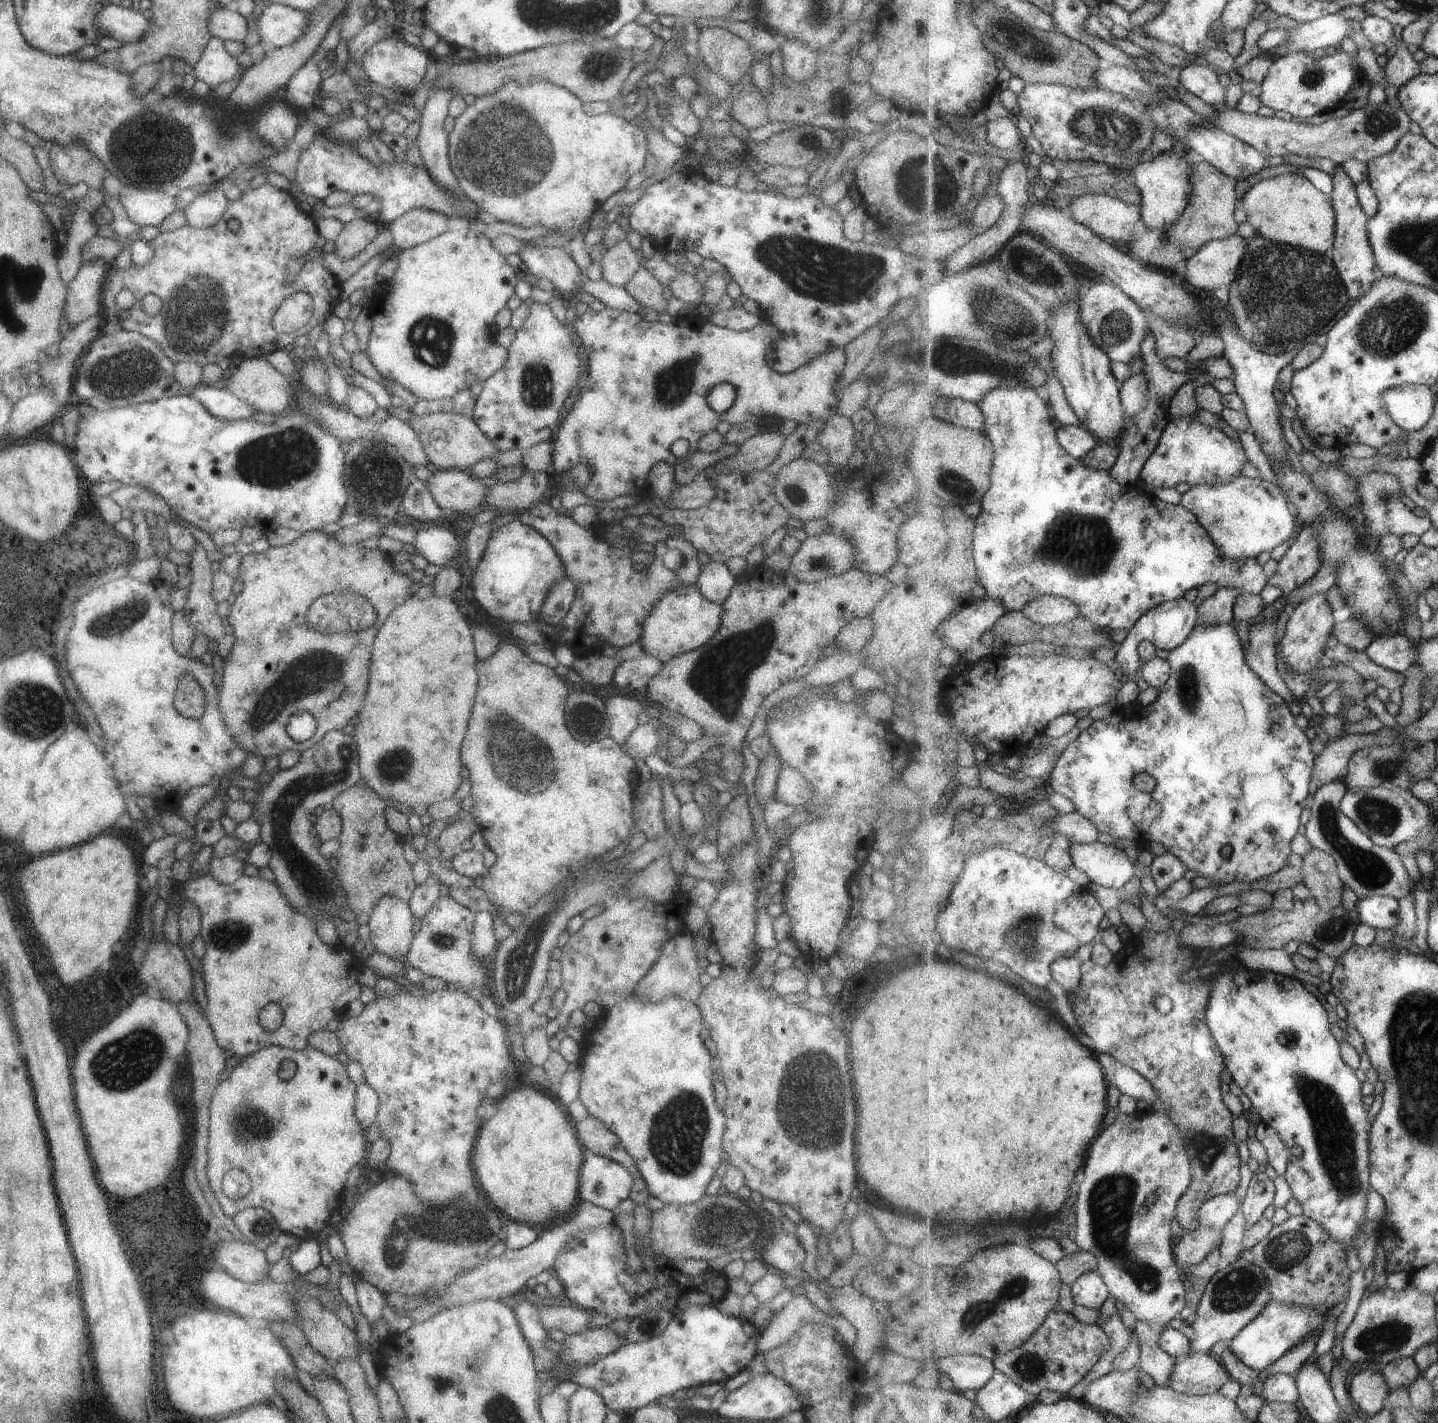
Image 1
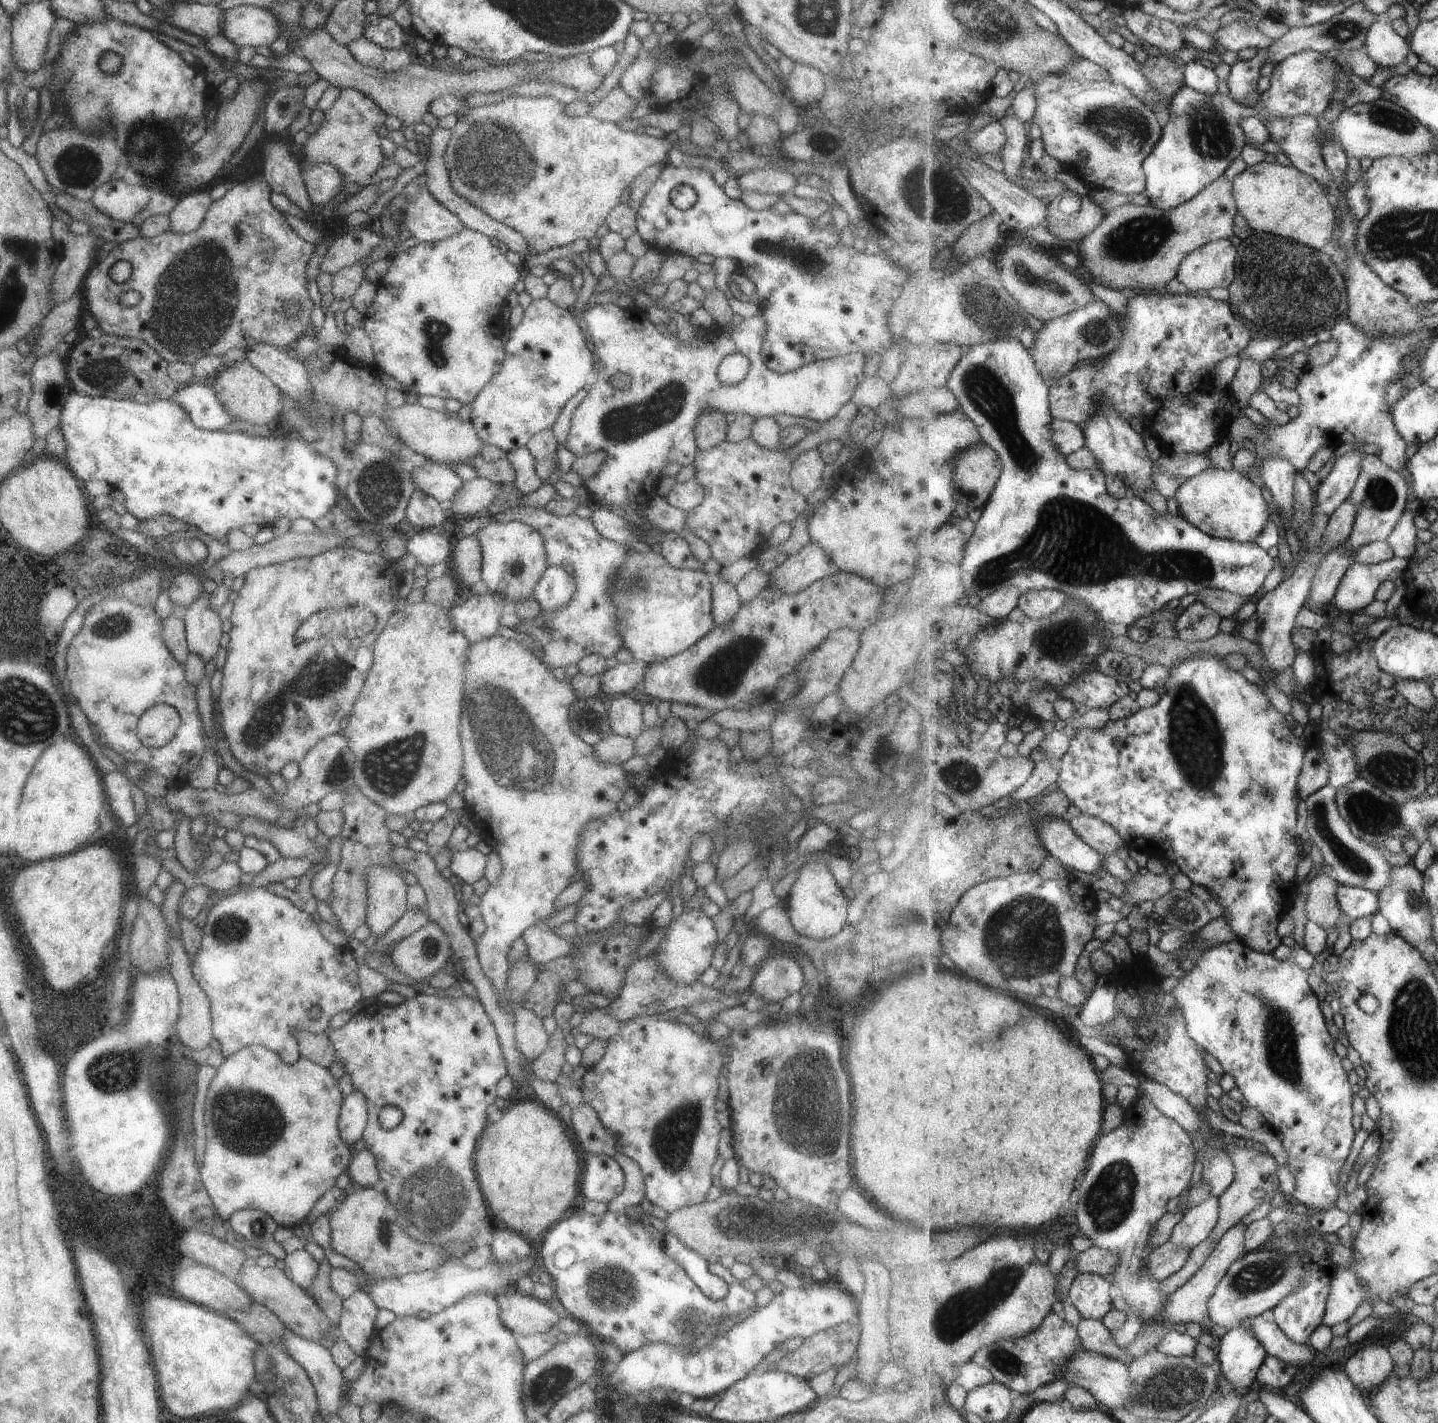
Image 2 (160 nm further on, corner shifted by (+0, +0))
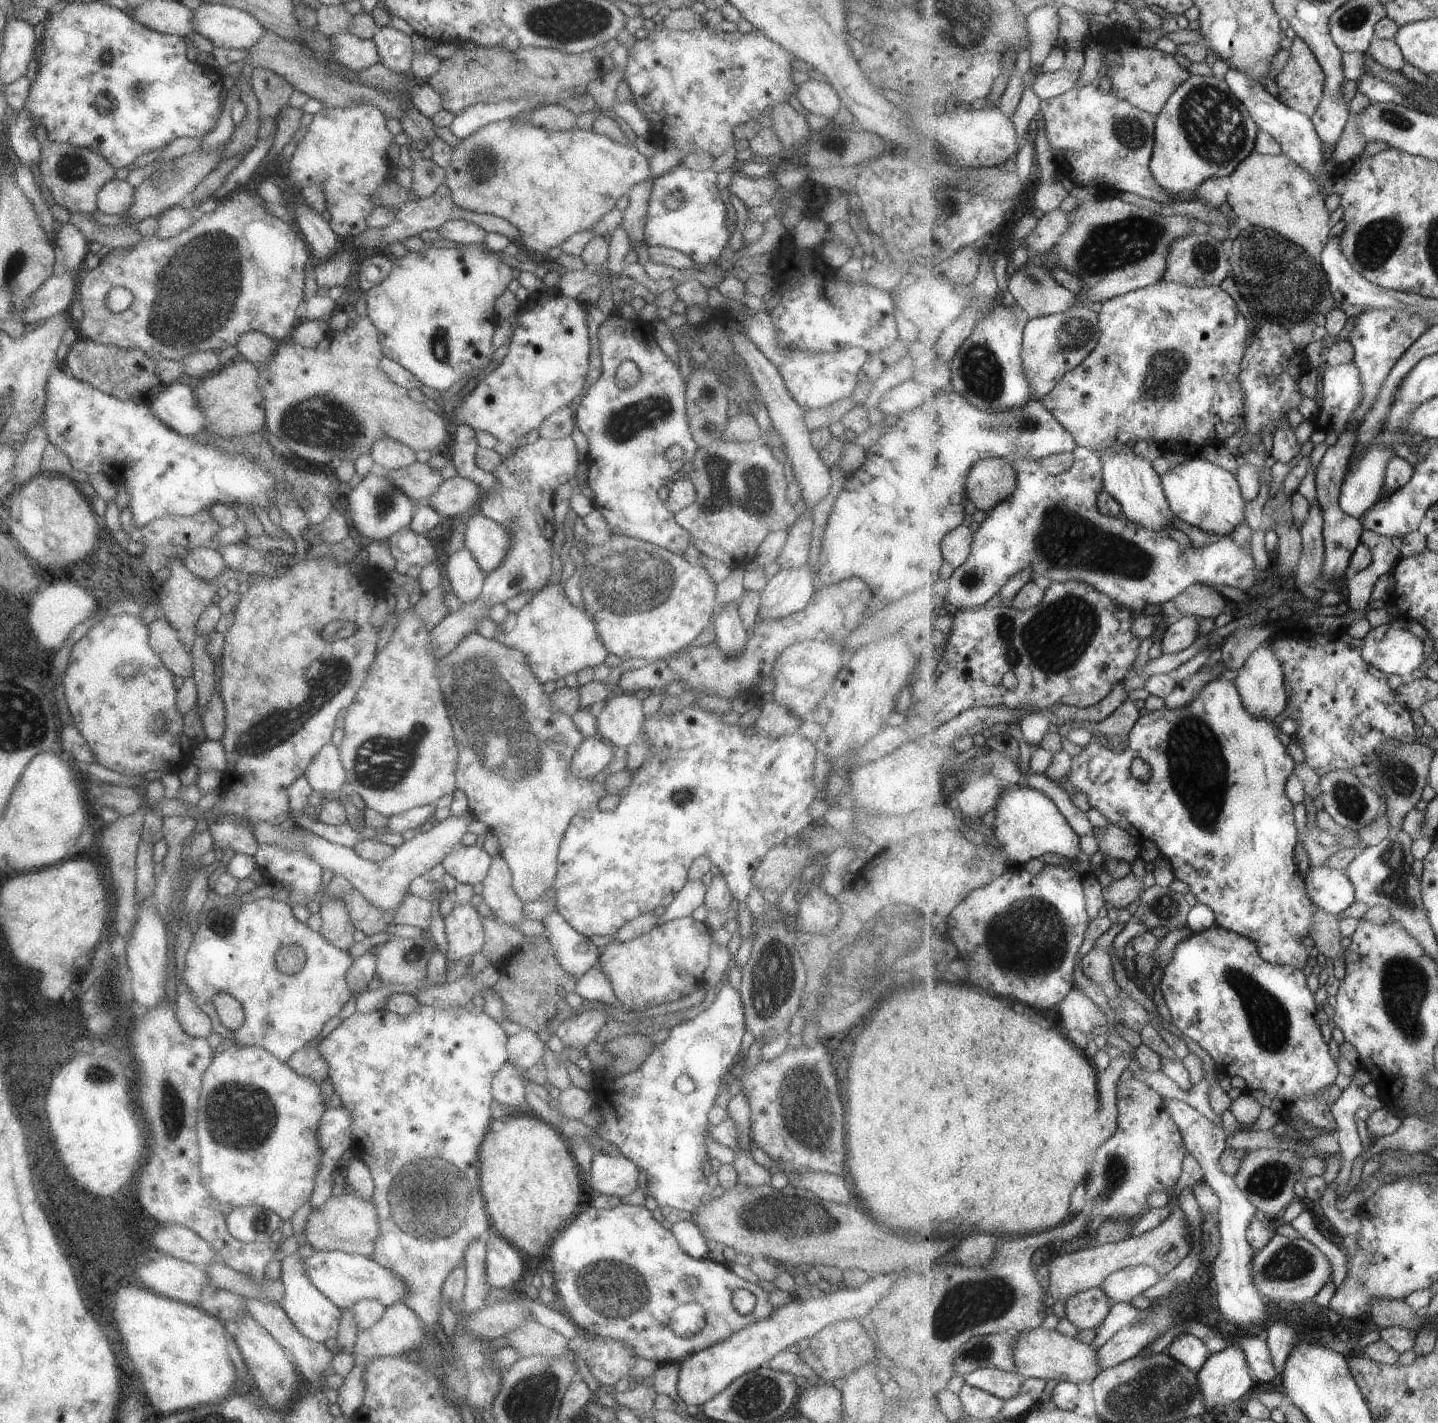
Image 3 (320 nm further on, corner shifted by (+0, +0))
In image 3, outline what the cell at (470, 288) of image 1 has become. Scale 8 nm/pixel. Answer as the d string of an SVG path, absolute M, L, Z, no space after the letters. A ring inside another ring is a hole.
M467 243L460 248L427 247L423 252L409 252L403 258L392 258L391 270L369 290L360 293L365 301L366 317L378 334L382 356L396 362L421 384L444 391L473 370L483 370L491 358L493 301L512 279L511 262L502 264L483 244ZM443 340L445 354L441 360L433 356L433 344Z

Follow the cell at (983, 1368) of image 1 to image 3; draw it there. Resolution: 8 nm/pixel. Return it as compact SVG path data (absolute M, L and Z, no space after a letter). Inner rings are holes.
M979 1369L965 1376L959 1384L970 1384L981 1390L990 1392L1003 1400L1010 1401L1021 1394L1022 1384L1026 1378L1017 1371L999 1369Z

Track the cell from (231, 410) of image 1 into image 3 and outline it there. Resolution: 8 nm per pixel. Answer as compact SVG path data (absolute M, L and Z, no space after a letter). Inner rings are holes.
M173 381L161 389L147 404L151 414L182 435L198 436L203 431L204 416L196 405L194 394L187 384Z

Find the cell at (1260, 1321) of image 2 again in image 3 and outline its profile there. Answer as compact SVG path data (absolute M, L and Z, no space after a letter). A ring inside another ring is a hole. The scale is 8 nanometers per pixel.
M1168 1097L1164 1099L1164 1104L1171 1112L1173 1120L1175 1120L1177 1127L1180 1128L1180 1132L1184 1136L1188 1153L1199 1163L1205 1182L1217 1192L1221 1200L1218 1214L1220 1215L1222 1248L1217 1260L1214 1260L1211 1264L1211 1271L1218 1293L1217 1306L1220 1315L1230 1324L1237 1326L1239 1330L1243 1328L1247 1332L1245 1336L1249 1336L1248 1334L1251 1331L1255 1332L1255 1335L1265 1336L1267 1328L1263 1328L1263 1326L1267 1322L1267 1306L1265 1306L1267 1301L1256 1287L1251 1265L1257 1252L1251 1246L1247 1236L1249 1225L1253 1220L1261 1217L1261 1214L1237 1186L1236 1178L1224 1172L1221 1166L1221 1156L1227 1150L1227 1132L1220 1123L1204 1116L1199 1109L1195 1109L1187 1102Z

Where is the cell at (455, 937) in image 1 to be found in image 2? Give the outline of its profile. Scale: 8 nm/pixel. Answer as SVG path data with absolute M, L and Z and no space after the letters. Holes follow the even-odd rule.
M427 921L421 928L398 940L391 946L389 952L390 961L396 966L401 974L410 979L420 981L428 978L430 974L442 969L446 962L453 960L452 950L446 936L436 923Z

